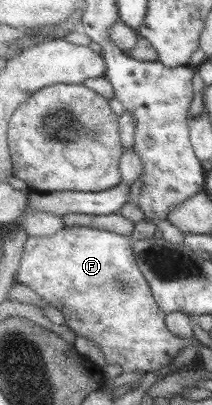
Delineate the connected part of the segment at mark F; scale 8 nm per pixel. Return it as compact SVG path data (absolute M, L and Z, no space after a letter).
M66 226L54 236L32 236L28 238L28 243L26 244L23 259L17 274L17 280L33 288L44 300L47 300L50 305L58 307L68 318L68 328L70 329L71 336L82 336L96 343L106 358L106 364L118 365L122 372L148 372L150 377L154 371L169 365L176 356L178 350L190 346L196 339L194 339L194 337L190 340L178 338L167 329L166 314L164 311L160 310L154 295L151 293L150 284L139 270L138 263L135 261L135 255L133 254L132 242L129 236L87 226Z

